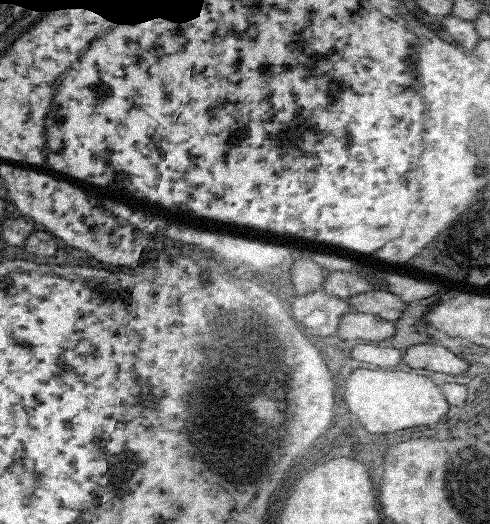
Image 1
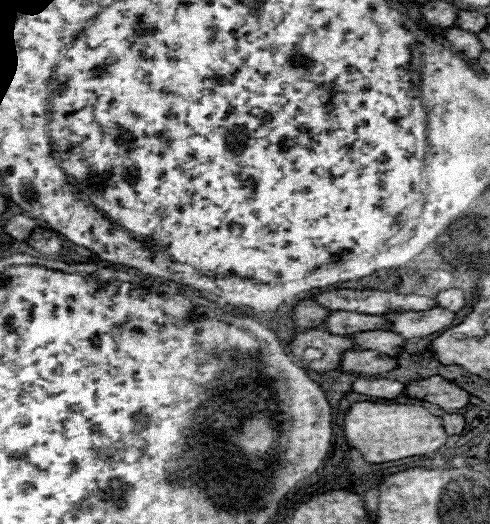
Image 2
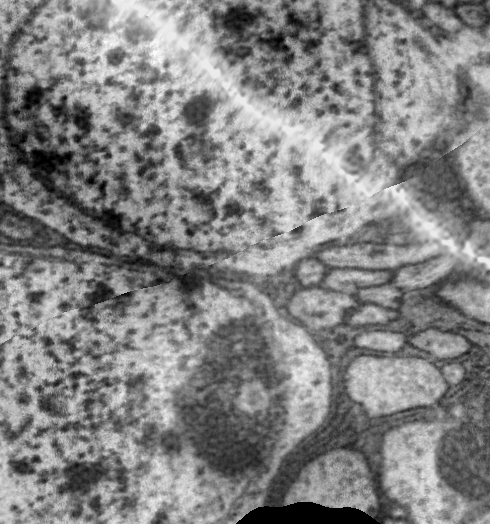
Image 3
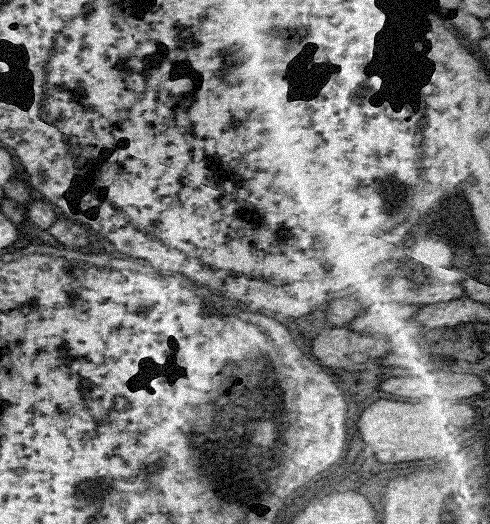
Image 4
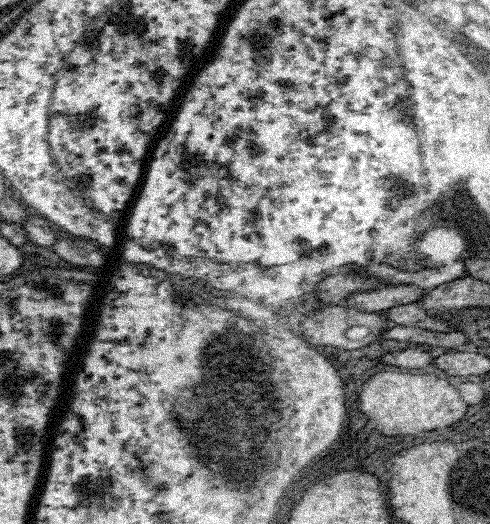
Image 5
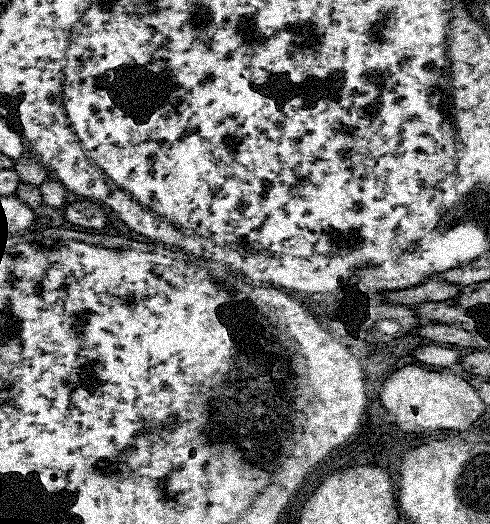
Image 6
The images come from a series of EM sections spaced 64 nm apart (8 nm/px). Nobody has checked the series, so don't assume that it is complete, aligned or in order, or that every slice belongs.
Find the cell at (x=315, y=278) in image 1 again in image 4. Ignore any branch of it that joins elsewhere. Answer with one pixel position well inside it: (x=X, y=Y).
(x=341, y=313)

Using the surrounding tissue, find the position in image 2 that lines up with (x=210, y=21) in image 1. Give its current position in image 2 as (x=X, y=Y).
(x=210, y=26)

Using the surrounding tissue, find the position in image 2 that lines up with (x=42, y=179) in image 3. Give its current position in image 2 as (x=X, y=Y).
(x=79, y=197)

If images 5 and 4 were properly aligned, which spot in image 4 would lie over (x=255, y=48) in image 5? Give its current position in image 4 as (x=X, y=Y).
(x=279, y=48)

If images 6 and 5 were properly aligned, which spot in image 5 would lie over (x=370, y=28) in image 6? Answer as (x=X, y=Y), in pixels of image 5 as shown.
(x=317, y=33)

